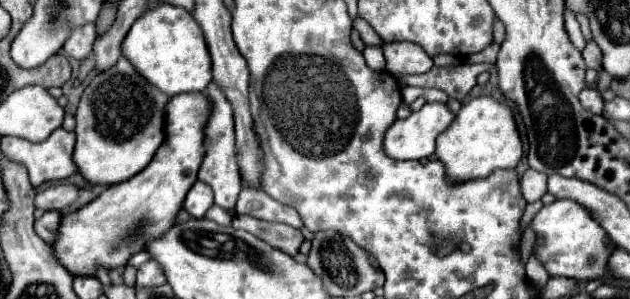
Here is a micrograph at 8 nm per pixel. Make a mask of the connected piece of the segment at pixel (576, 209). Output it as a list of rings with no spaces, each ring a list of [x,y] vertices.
[[[554,200],[534,216],[532,228],[544,236],[544,244],[536,248],[536,256],[542,260],[550,276],[584,278],[602,276],[608,268],[608,258],[614,252],[614,244],[600,222],[574,200]]]

